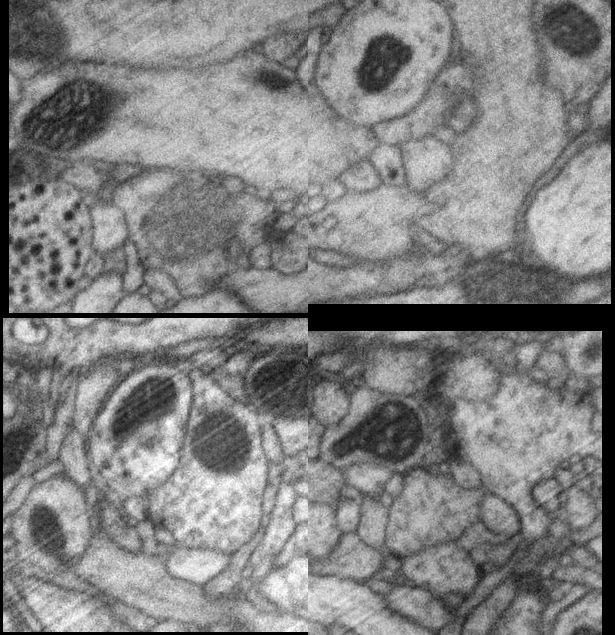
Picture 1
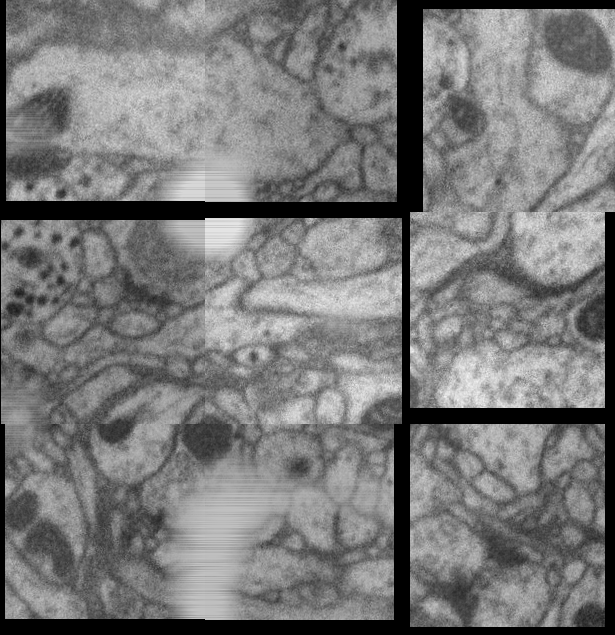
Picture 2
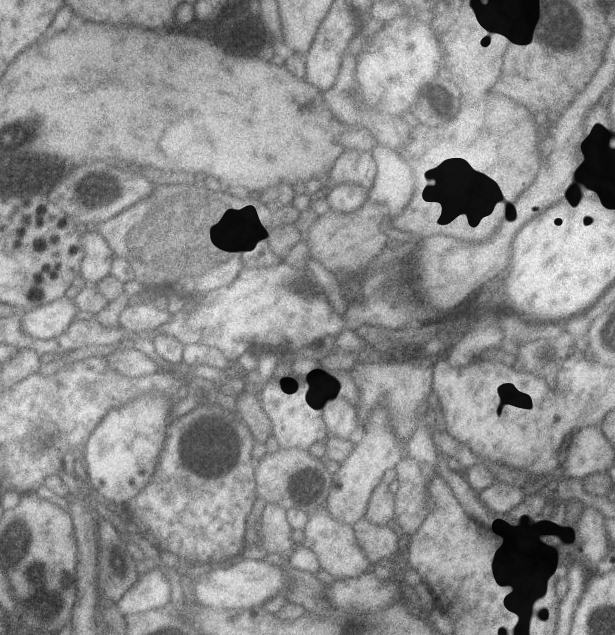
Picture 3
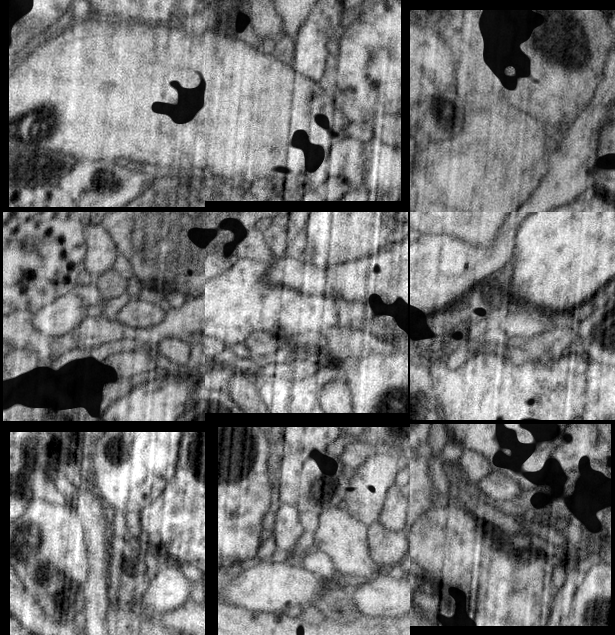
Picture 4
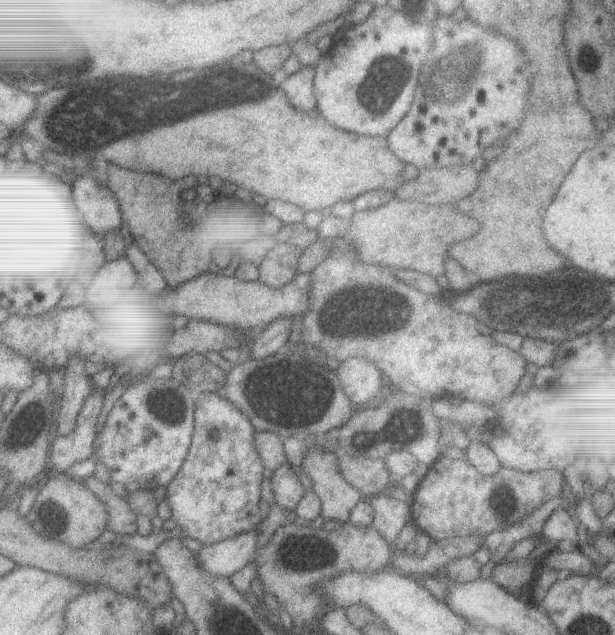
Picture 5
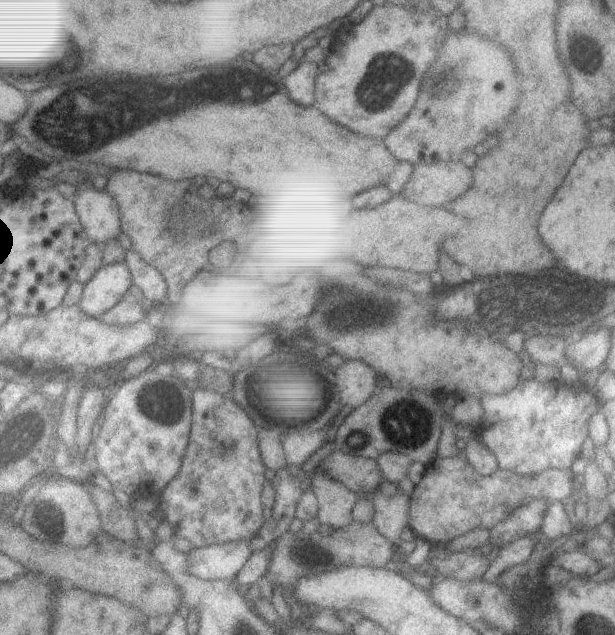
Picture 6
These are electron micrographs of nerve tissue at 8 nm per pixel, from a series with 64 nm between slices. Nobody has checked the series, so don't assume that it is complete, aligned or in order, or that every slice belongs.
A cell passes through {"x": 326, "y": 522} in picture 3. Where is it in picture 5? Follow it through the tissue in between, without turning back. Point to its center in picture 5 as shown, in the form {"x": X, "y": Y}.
{"x": 338, "y": 497}

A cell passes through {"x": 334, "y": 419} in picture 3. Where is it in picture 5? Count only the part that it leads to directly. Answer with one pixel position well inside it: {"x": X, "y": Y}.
{"x": 361, "y": 379}

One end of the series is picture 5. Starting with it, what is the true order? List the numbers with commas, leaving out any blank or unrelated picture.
5, 6, 1, 2, 4, 3

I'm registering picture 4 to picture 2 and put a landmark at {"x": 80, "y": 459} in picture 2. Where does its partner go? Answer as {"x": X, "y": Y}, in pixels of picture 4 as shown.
{"x": 85, "y": 485}

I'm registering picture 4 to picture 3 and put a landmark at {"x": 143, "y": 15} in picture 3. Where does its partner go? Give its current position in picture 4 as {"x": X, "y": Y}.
{"x": 151, "y": 10}

